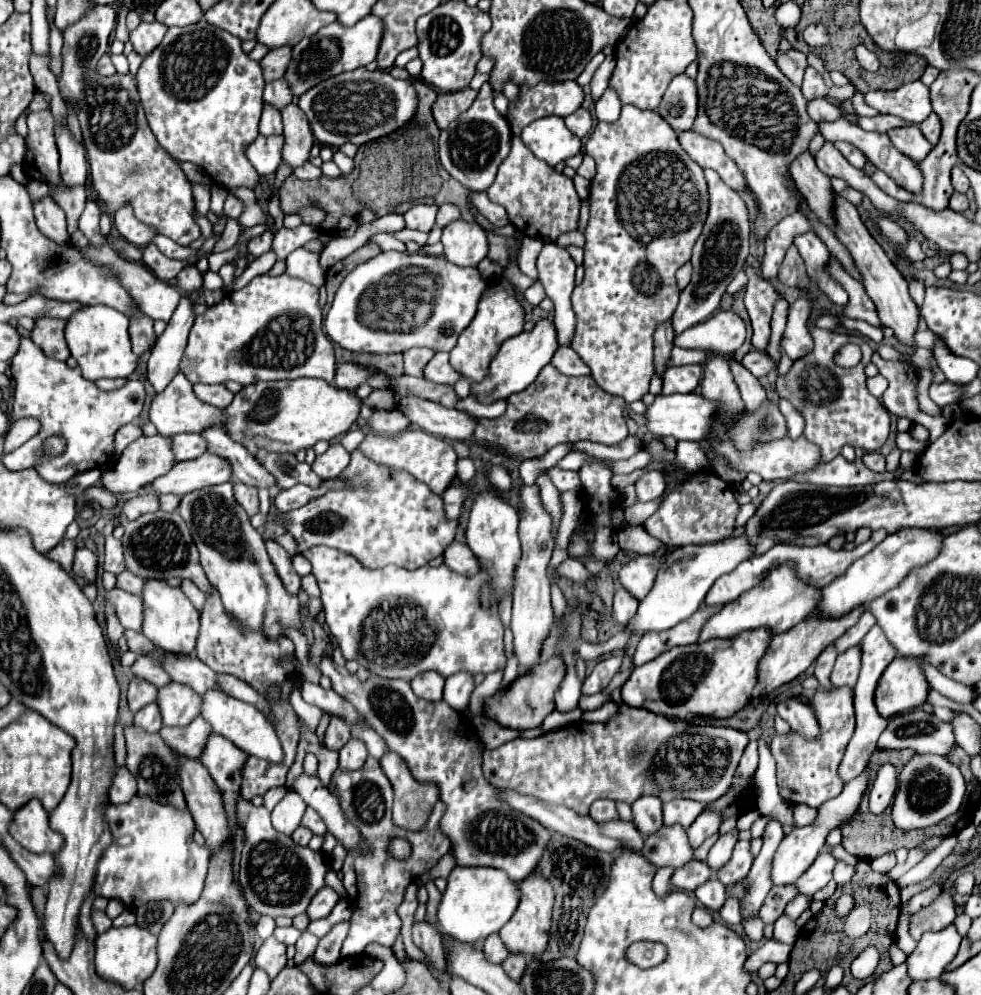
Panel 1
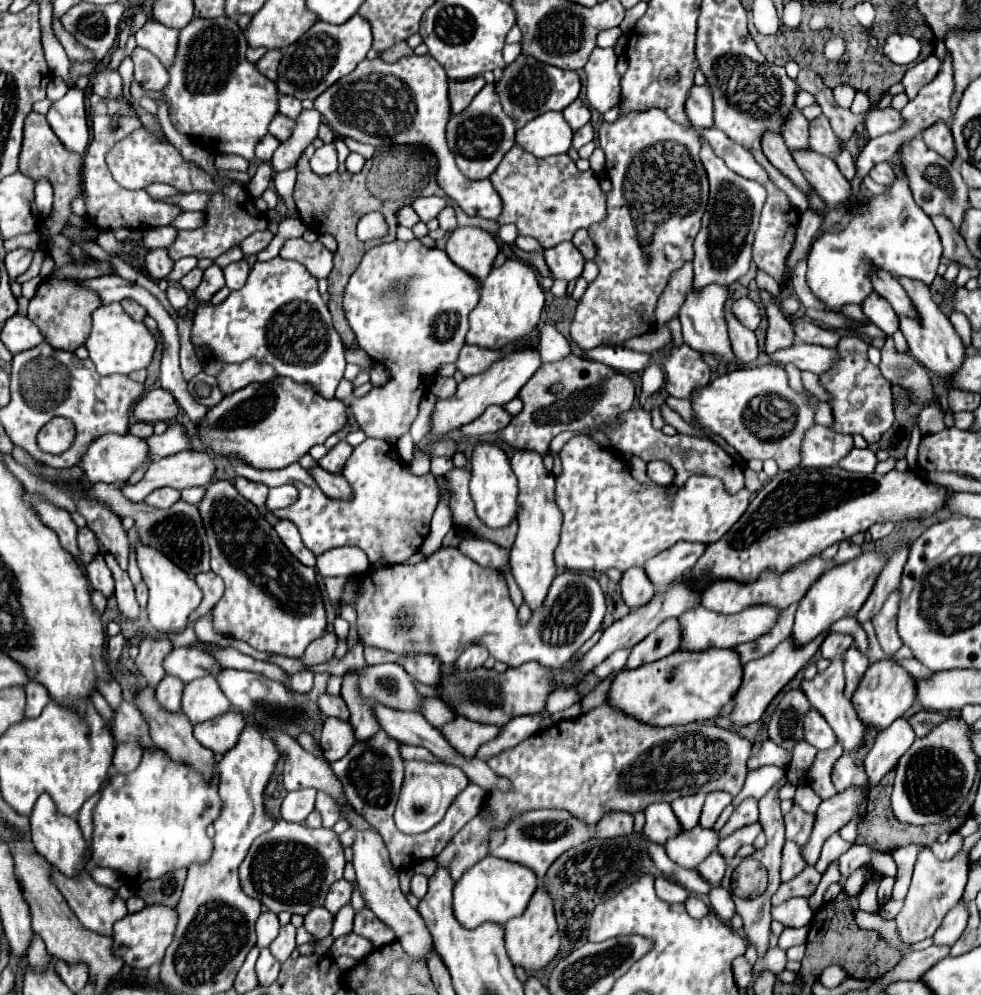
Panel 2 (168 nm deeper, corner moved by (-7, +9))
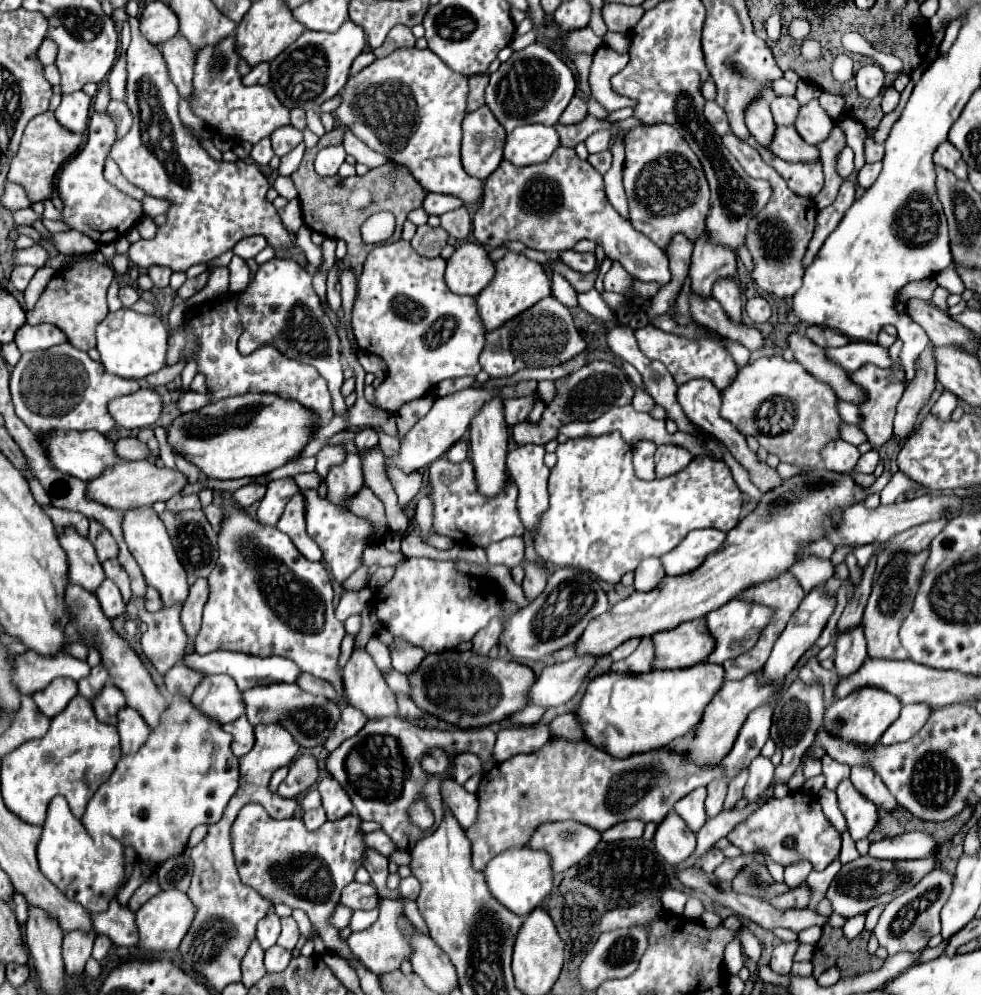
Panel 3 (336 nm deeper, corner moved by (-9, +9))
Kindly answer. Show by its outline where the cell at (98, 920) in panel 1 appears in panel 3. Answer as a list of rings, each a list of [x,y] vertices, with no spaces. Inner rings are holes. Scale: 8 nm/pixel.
[[[115,898],[109,902],[105,912],[93,912],[91,922],[97,934],[111,938],[117,946],[135,946],[137,932],[135,932],[135,916],[127,906],[121,906]]]

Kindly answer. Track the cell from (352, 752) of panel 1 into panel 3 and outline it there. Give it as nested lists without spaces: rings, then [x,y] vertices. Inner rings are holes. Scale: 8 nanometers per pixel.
[[[353,650],[351,660],[343,668],[343,692],[347,704],[361,710],[367,720],[397,714],[395,694],[365,650]]]

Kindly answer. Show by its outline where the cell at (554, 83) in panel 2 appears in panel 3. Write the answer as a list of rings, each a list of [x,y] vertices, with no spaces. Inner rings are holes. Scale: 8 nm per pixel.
[[[535,42],[525,50],[513,52],[511,58],[491,74],[485,90],[485,104],[509,134],[521,124],[557,124],[561,112],[573,98],[575,88],[577,80],[573,70],[543,42]]]

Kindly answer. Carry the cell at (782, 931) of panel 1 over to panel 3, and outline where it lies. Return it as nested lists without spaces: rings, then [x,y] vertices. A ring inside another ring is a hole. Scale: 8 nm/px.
[[[793,940],[793,942],[781,942],[775,950],[773,950],[773,954],[771,954],[771,970],[773,972],[779,972],[779,974],[783,974],[783,972],[789,972],[791,970],[791,964],[793,964],[793,956],[795,956],[795,952],[797,952],[797,948],[799,948],[799,940]]]

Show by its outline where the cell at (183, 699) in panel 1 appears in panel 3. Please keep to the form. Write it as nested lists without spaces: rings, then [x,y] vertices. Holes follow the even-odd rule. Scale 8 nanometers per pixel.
[[[205,676],[191,696],[191,704],[207,718],[227,724],[243,714],[243,702],[239,702],[239,688],[229,676]]]

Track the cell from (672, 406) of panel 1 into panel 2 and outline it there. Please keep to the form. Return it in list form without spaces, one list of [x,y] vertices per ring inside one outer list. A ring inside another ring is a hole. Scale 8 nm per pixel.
[[[777,364],[747,366],[715,378],[693,394],[695,418],[701,426],[721,434],[745,460],[773,458],[779,470],[791,470],[801,460],[801,438],[815,424],[815,408],[805,394],[789,386],[785,368]]]

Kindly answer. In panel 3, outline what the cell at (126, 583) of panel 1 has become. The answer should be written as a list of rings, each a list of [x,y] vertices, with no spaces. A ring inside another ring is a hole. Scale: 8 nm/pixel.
[[[147,588],[147,594],[145,594],[145,606],[149,612],[157,612],[163,608],[161,604],[161,598],[159,598],[159,592],[155,588]]]

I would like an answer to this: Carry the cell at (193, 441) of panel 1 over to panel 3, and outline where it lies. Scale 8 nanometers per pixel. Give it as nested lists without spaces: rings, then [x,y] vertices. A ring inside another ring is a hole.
[[[129,436],[129,438],[119,438],[115,444],[115,452],[123,460],[147,460],[151,450],[145,442],[139,442],[139,438]]]

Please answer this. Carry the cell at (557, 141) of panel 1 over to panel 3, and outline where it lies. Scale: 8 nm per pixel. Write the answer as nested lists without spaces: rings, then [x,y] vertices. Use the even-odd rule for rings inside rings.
[[[525,124],[507,136],[505,160],[513,162],[515,166],[547,162],[559,144],[561,142],[555,126]]]

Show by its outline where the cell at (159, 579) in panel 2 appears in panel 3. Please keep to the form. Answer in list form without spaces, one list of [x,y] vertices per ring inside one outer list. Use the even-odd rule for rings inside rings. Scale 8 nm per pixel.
[[[139,508],[139,510],[127,510],[123,518],[123,534],[125,542],[141,566],[141,572],[145,576],[147,586],[153,586],[163,600],[163,606],[173,606],[173,604],[183,604],[189,596],[189,584],[187,584],[187,574],[173,550],[171,538],[159,520],[159,516],[151,508]]]

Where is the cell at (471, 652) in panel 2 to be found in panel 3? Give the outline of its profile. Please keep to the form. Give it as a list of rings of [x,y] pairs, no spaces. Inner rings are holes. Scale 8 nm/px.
[[[491,622],[487,628],[483,628],[479,634],[475,634],[471,652],[479,654],[479,656],[487,656],[489,650],[497,644],[497,638],[499,638],[499,622]]]

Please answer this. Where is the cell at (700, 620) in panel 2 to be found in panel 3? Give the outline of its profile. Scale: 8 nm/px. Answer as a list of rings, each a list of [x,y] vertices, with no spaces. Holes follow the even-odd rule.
[[[705,618],[695,620],[695,622],[681,622],[679,626],[675,626],[671,630],[653,634],[653,642],[655,642],[655,652],[657,652],[655,668],[663,668],[663,670],[687,668],[691,664],[699,664],[707,658],[707,654],[711,654],[715,650],[715,638],[707,628]]]

